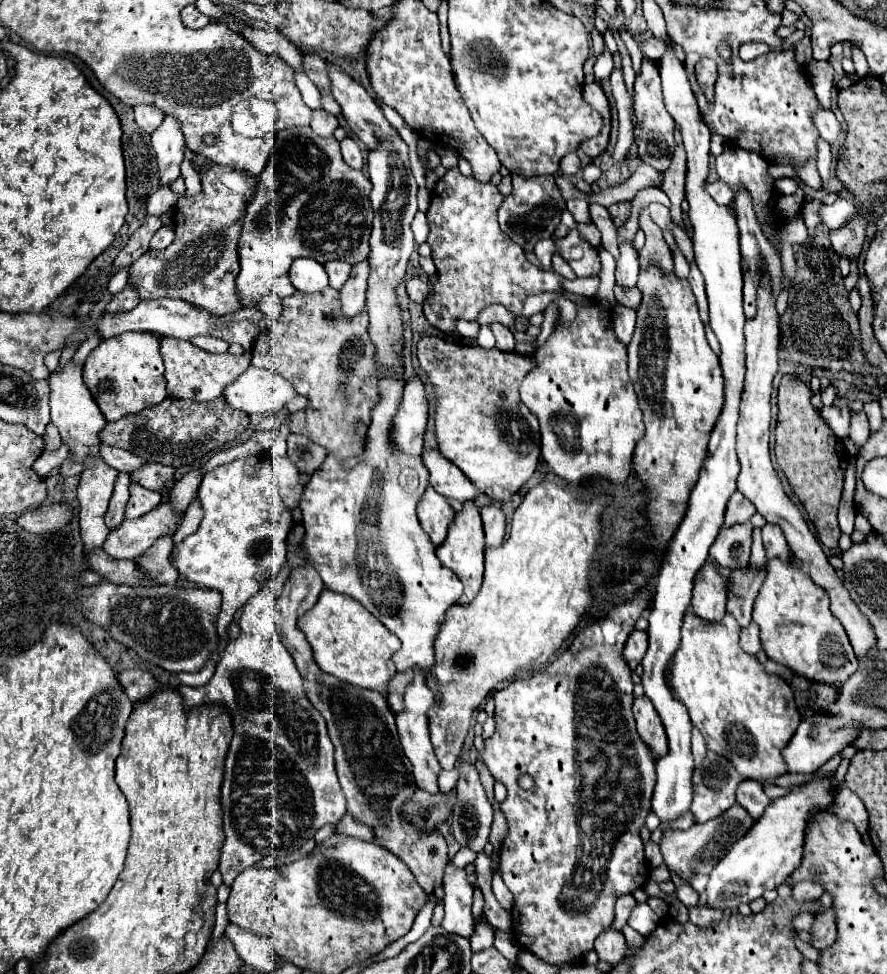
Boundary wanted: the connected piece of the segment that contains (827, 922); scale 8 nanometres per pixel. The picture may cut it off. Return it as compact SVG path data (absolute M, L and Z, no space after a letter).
M827 909L825 913L817 915L815 921L813 921L813 927L811 927L811 945L821 951L821 949L825 949L825 947L835 943L835 935L837 935L835 919L833 919L831 909Z

